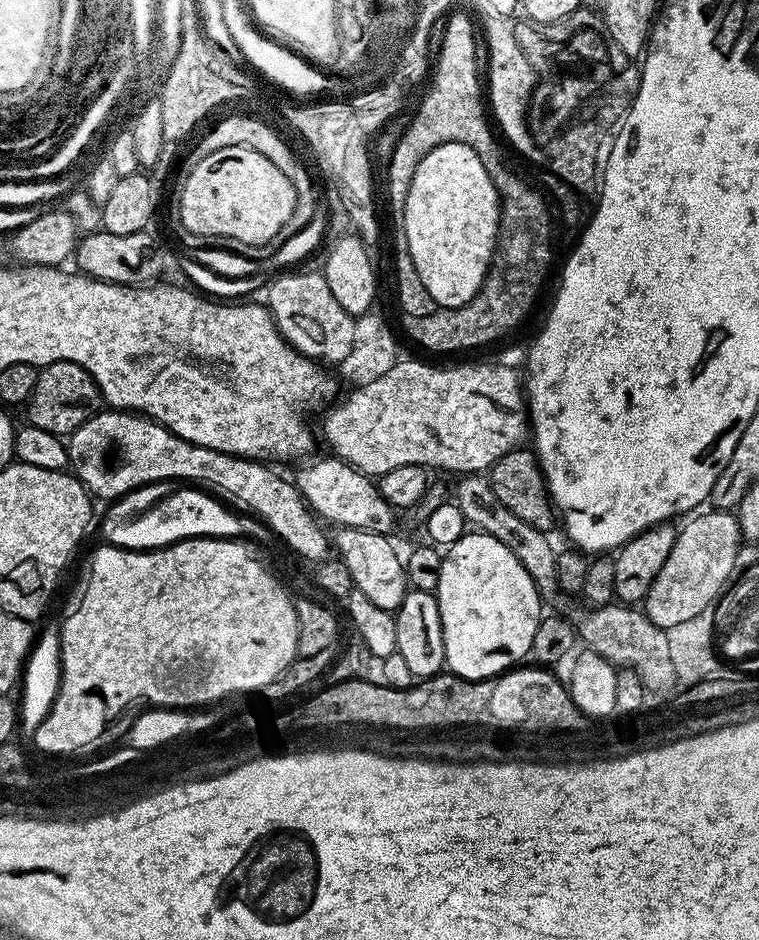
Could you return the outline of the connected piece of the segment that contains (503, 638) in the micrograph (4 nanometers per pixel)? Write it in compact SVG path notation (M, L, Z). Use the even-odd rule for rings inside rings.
M479 530L465 531L464 536L443 553L443 557L442 574L434 595L442 618L447 667L463 680L486 680L519 665L523 661L520 659L531 653L534 634L542 619L540 595L530 574L522 570L522 562L518 562L518 558L514 558L498 538Z

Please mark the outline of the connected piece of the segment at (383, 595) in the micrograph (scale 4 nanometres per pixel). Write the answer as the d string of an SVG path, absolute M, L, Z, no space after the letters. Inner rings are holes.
M337 527L335 529L334 548L338 551L339 559L350 570L350 578L355 584L355 591L362 593L374 606L382 606L382 610L395 613L402 606L406 594L410 590L408 575L404 569L402 556L396 553L394 545L388 541L389 537L383 532L358 530L357 528Z

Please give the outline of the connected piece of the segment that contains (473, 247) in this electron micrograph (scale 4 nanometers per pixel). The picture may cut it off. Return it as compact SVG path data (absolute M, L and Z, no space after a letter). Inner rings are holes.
M458 142L443 144L418 162L406 194L404 229L410 258L414 258L414 270L418 270L422 286L426 286L437 306L457 308L470 302L484 285L484 275L488 273L500 235L500 195L496 193L494 182L490 182L484 162L470 146Z

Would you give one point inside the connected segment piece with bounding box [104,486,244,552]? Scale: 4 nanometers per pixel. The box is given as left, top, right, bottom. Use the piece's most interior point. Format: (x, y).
(185, 514)

